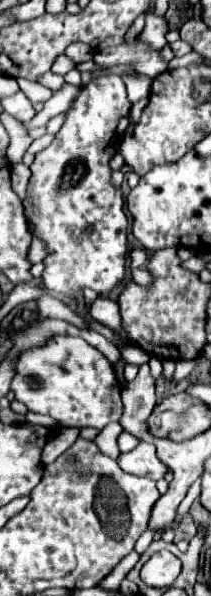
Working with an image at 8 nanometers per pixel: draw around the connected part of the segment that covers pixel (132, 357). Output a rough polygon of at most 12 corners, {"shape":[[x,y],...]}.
{"shape":[[135,346],[119,348],[131,364],[148,363],[150,354]]}

